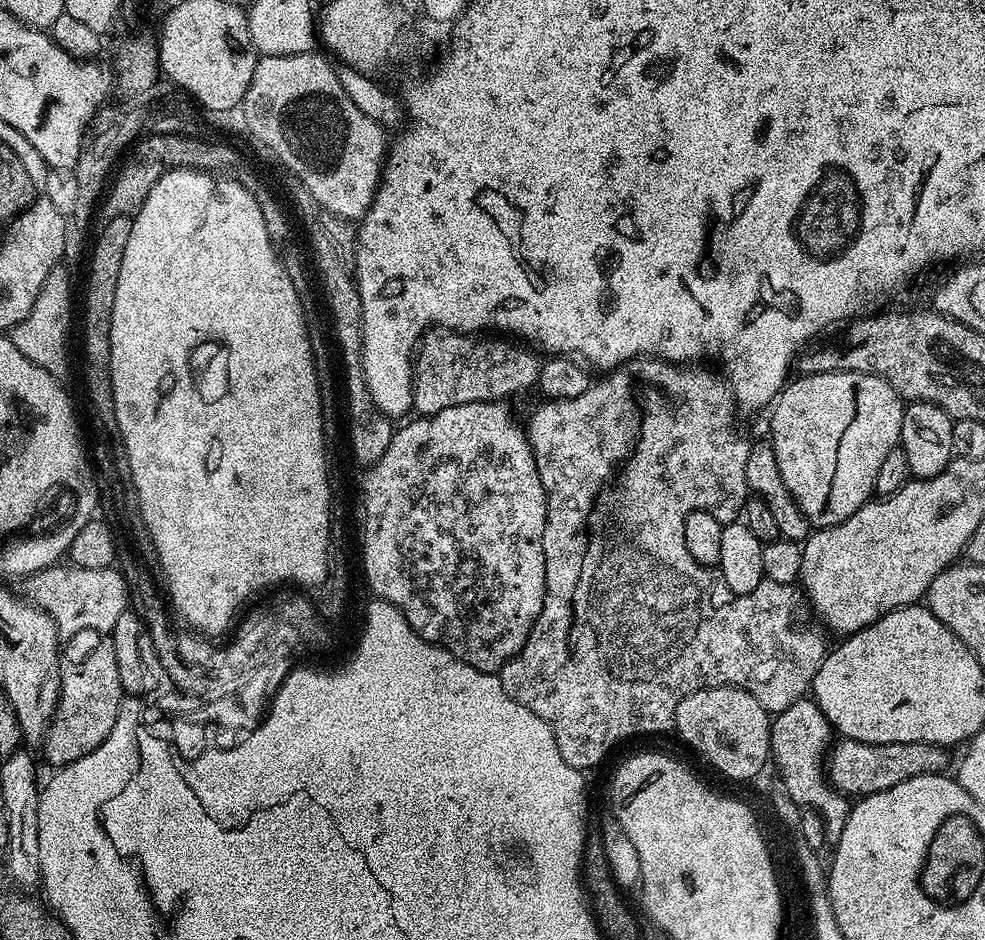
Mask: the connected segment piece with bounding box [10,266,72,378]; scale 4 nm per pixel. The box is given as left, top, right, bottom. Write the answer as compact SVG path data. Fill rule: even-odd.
M64 266L48 275L30 314L10 330L14 346L30 358L34 366L42 366L51 376L64 378L68 372L68 323L72 320L72 284Z

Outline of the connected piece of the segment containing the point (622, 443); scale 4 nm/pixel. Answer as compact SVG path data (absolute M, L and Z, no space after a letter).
M655 358L628 360L620 367L611 369L605 375L608 376L605 380L600 380L597 384L595 381L582 394L545 399L545 404L540 404L533 410L528 424L526 420L528 441L538 466L538 478L542 478L548 499L548 517L542 546L546 558L546 588L550 588L550 602L554 602L558 624L532 628L524 648L516 655L522 666L516 666L514 676L499 678L506 690L514 690L518 686L514 690L514 698L518 698L519 704L522 703L526 690L532 688L532 694L526 698L526 710L538 714L538 718L550 726L554 738L562 745L566 755L573 757L573 763L580 764L587 759L605 756L609 748L631 741L631 736L644 736L647 732L671 733L682 698L703 688L741 688L758 698L760 705L770 714L786 710L786 706L809 695L814 674L818 674L826 655L825 633L819 627L800 629L796 625L796 611L800 608L800 600L802 604L802 596L795 583L783 584L765 578L750 594L736 596L734 590L726 586L726 578L722 578L719 567L707 568L694 562L690 550L686 550L684 527L690 513L706 510L714 514L714 518L728 522L733 519L732 512L739 513L750 498L746 483L746 458L752 444L742 433L736 432L738 409L736 400L732 397L732 388L723 375L716 373L715 376L710 369L700 367L704 366L672 364L668 360Z

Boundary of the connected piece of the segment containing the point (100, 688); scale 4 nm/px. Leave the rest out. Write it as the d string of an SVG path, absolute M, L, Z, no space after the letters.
M79 632L67 637L60 649L60 697L56 713L52 715L47 732L44 734L42 749L52 766L63 766L90 754L114 730L116 716L126 693L118 678L118 662L114 662L112 637L98 632Z

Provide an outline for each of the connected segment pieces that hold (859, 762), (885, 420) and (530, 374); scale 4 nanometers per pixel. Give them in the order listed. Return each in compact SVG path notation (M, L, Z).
M837 739L826 757L826 775L835 791L849 798L859 798L890 790L898 782L910 782L919 776L939 776L947 773L948 748L922 742L894 742L893 744L867 744L857 740Z
M831 372L830 374L799 375L789 379L780 395L771 405L772 437L770 443L778 458L778 472L786 490L802 510L813 529L829 528L840 524L850 514L873 499L876 487L874 478L886 459L886 454L900 443L905 401L896 393L894 386L880 376L857 372Z
M433 326L420 337L418 351L414 356L412 407L420 416L434 416L450 406L462 406L466 402L507 401L507 396L516 396L527 388L537 387L541 363L541 357L531 347L515 339L497 338L492 334L452 332L449 328Z

